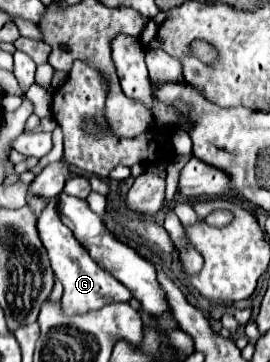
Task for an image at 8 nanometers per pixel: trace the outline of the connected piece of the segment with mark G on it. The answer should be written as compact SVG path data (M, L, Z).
M56 199L48 201L48 207L44 213L38 217L38 235L40 241L48 253L50 265L54 269L54 275L62 281L64 285L64 295L62 295L62 305L66 313L86 313L92 309L100 309L106 303L112 301L130 301L132 295L128 289L124 289L122 283L118 283L110 273L100 269L92 257L82 249L82 245L76 241L74 233L60 221L58 209L56 209Z

